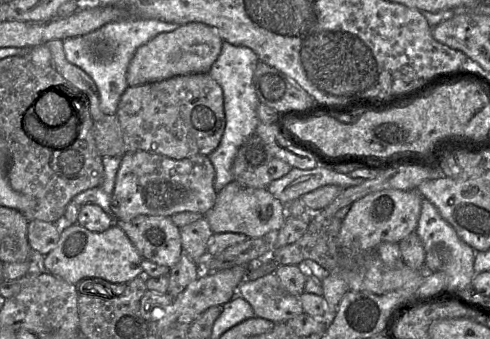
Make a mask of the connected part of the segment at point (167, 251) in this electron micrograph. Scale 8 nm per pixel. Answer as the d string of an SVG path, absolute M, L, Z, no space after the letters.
M140 215L131 221L115 220L141 257L172 268L183 254L180 228L171 217Z

